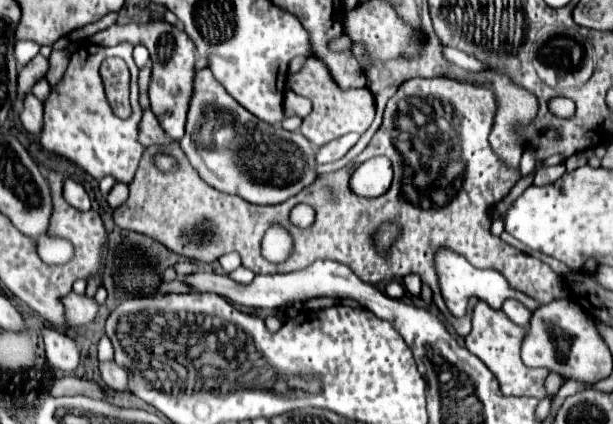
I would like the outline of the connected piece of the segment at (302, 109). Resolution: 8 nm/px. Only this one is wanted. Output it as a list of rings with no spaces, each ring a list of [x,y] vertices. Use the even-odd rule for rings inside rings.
[[[292,90],[284,92],[282,106],[284,106],[284,116],[300,116],[300,118],[304,118],[310,112],[310,100],[294,94]]]

